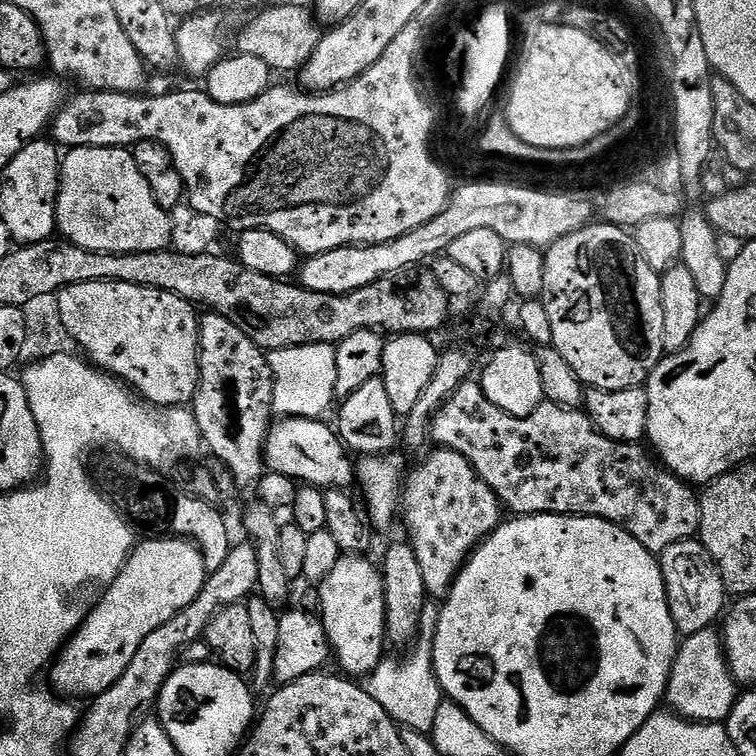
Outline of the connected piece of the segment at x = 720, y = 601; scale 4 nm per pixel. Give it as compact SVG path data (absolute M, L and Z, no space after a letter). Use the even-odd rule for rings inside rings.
M694 538L676 542L661 552L658 559L677 633L685 637L711 627L725 609L726 589L724 580L704 545Z

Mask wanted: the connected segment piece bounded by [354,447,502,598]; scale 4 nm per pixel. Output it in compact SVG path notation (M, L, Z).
M442 447L435 451L409 472L407 462L396 450L383 456L360 456L354 467L371 527L376 530L390 527L401 508L408 527L406 536L414 546L428 596L444 598L472 549L501 524L502 505L462 454Z

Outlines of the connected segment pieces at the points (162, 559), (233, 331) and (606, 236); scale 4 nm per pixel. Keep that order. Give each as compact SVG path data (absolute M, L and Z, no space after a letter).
M171 534L161 536L164 536L161 540L144 540L141 544L139 541L133 547L114 582L103 589L104 597L93 606L92 612L90 608L80 627L68 637L66 643L56 653L50 665L50 673L52 672L51 687L57 693L68 698L77 698L76 696L95 698L110 690L110 686L114 686L114 682L122 678L122 674L134 659L134 654L138 654L138 646L142 646L142 642L146 642L146 638L154 634L158 626L170 622L174 614L178 614L183 608L190 606L194 598L198 598L206 579L206 569L200 549L193 541L179 536Z
M213 312L201 315L199 326L199 385L196 387L192 411L198 422L199 432L209 453L219 458L234 474L240 490L255 489L266 471L264 446L273 417L273 372L265 351L251 342L242 329L226 317Z
M593 222L587 224L585 228L574 230L570 234L566 234L566 238L558 238L558 242L551 244L544 252L546 278L544 279L542 299L546 306L546 314L550 314L550 330L552 331L551 347L556 348L558 354L562 354L562 358L566 358L566 362L570 362L570 370L574 370L577 380L588 388L597 388L598 390L630 390L631 388L647 385L648 376L658 363L657 357L646 347L646 338L640 330L640 316L636 312L634 284L630 279L630 265L633 263L633 260L633 237L625 229L607 222Z

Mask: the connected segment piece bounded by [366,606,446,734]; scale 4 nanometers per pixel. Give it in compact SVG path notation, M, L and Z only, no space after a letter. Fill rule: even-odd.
M425 606L422 610L420 625L411 644L407 645L401 660L385 658L380 661L374 671L366 677L366 687L370 698L390 714L397 725L407 726L409 729L425 734L431 733L434 726L434 717L438 714L438 706L443 704L446 697L440 688L436 671L432 665L432 647L436 637L437 609ZM408 724L408 725L404 725Z

